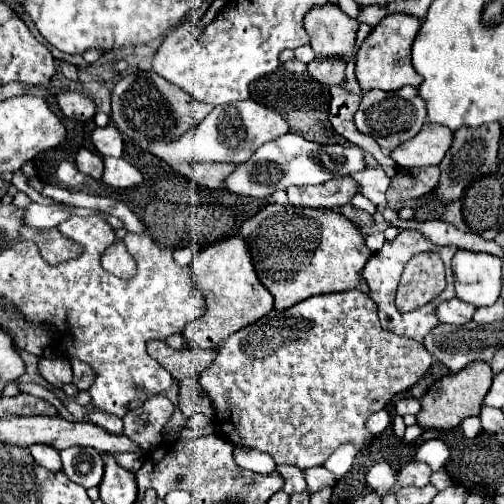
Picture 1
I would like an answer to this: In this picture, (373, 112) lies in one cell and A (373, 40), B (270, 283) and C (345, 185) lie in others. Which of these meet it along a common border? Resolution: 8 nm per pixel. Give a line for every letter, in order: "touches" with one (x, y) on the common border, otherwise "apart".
A: touches (392, 90)
B: apart
C: apart

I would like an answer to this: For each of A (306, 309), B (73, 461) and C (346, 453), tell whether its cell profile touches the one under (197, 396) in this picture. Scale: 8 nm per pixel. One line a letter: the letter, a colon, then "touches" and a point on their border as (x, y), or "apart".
A: touches (204, 389)
B: apart
C: apart

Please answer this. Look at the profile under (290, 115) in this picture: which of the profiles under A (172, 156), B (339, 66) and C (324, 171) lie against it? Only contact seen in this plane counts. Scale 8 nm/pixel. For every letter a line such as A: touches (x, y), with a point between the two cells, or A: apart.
A: touches (272, 110)
B: touches (317, 80)
C: touches (314, 141)

